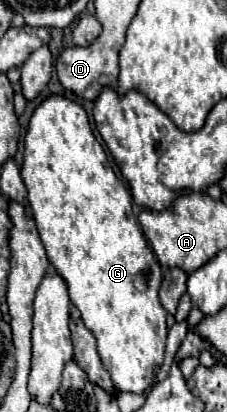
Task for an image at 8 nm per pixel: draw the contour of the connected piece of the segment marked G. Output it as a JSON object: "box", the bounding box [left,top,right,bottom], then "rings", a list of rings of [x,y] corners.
{"box":[21,95,167,393],"rings":[[[49,95],[33,111],[25,135],[21,177],[27,187],[27,201],[47,259],[67,283],[69,299],[81,311],[87,329],[95,335],[101,363],[109,371],[113,387],[121,393],[143,393],[153,385],[165,355],[167,311],[157,297],[161,287],[161,267],[133,213],[133,199],[111,169],[101,143],[91,131],[89,117],[79,103],[63,95]]]}

